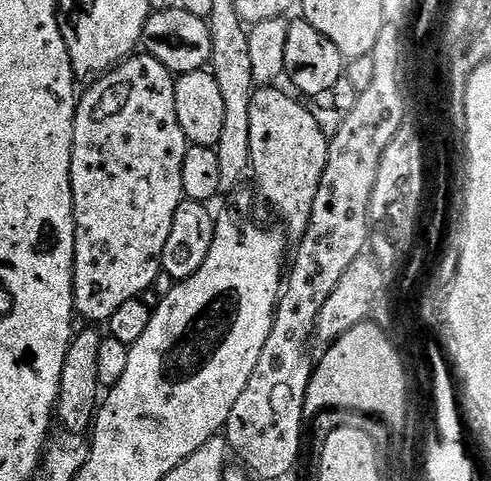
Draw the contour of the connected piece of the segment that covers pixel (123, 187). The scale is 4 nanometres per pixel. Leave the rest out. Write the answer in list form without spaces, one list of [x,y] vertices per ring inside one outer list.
[[[136,52],[124,59],[118,66],[112,67],[111,70],[99,75],[95,79],[96,82],[88,91],[79,95],[76,104],[76,119],[74,120],[74,144],[72,145],[72,195],[74,196],[74,220],[76,221],[76,259],[74,260],[74,276],[72,277],[72,287],[74,288],[74,300],[76,301],[76,314],[84,317],[88,324],[104,324],[107,323],[110,316],[114,316],[114,312],[118,312],[118,308],[122,308],[122,304],[126,304],[126,300],[134,300],[141,296],[147,295],[147,290],[156,282],[156,277],[161,277],[160,257],[162,256],[162,248],[166,248],[166,240],[170,237],[170,224],[174,224],[174,212],[178,212],[178,204],[185,201],[184,189],[182,188],[182,160],[186,160],[186,152],[189,148],[189,140],[182,132],[182,124],[178,124],[178,112],[174,108],[174,92],[176,91],[176,78],[166,69],[158,60],[154,60],[147,52]]]

